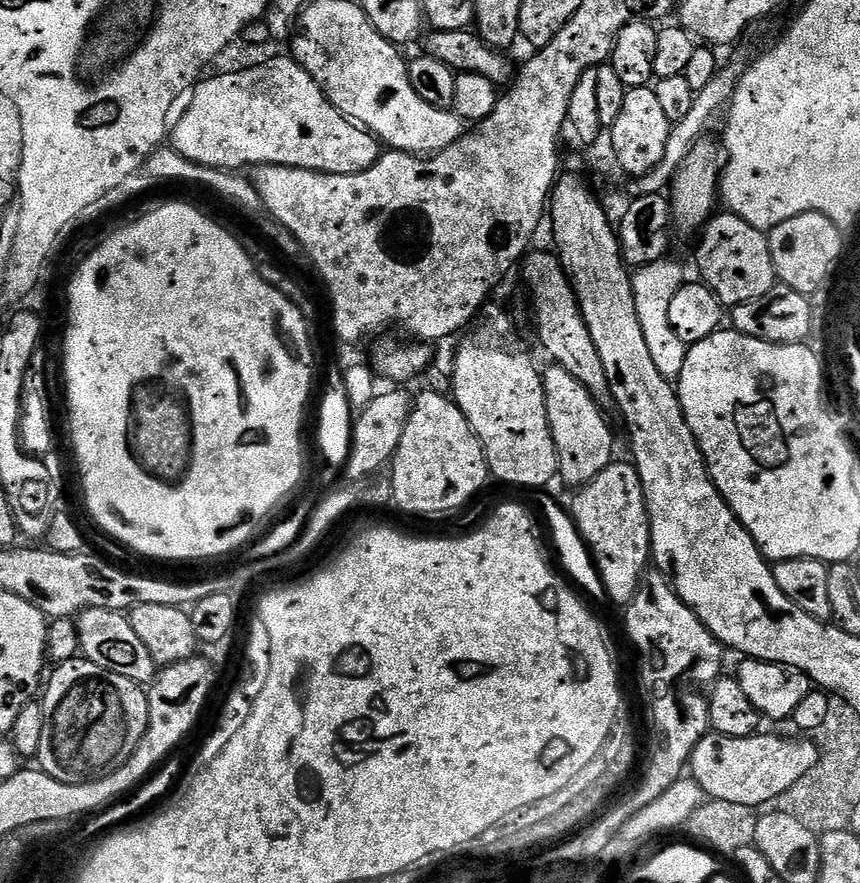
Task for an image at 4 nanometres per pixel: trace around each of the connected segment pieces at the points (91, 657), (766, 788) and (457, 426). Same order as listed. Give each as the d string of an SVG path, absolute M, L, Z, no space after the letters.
M87 608L79 613L75 626L83 659L94 662L94 666L102 666L102 670L110 670L110 674L122 674L122 678L130 678L141 686L151 685L156 679L158 665L150 658L150 650L146 650L138 634L134 634L134 626L125 613Z
M707 734L702 737L701 741L698 742L695 750L691 754L690 761L690 776L691 779L696 781L696 785L704 791L705 797L711 798L713 800L721 800L722 802L734 802L741 806L746 806L753 810L759 809L759 804L771 805L775 802L780 794L790 790L795 783L798 782L800 778L804 775L810 775L811 771L815 769L816 763L820 760L820 750L817 745L813 743L811 739L808 738L796 738L800 740L783 740L780 736L763 736L763 734L757 734L754 736L747 736L746 738L730 738L729 736L721 736L719 734Z
M427 390L421 393L421 396L415 397L406 430L402 430L402 442L392 456L392 498L395 507L400 507L404 512L413 512L416 516L436 516L439 512L452 512L462 507L467 500L474 499L483 490L484 483L490 480L490 473L482 442L474 434L455 399Z

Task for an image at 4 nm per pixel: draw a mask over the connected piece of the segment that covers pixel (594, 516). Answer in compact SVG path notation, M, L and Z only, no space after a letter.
M627 463L608 464L606 470L598 474L598 478L594 478L573 495L576 497L572 500L572 508L570 507L571 518L576 523L584 543L588 545L588 550L592 553L592 563L595 564L597 572L600 573L600 580L604 583L605 597L620 606L627 606L635 598L640 578L645 575L652 554L652 531L648 525L648 507L644 501L642 482L635 463Z

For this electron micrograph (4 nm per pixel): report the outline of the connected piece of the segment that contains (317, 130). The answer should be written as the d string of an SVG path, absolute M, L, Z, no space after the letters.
M283 54L265 65L256 66L253 69L243 69L238 73L220 72L216 76L210 77L209 80L207 78L201 79L196 84L196 88L196 104L192 104L192 112L188 112L188 116L184 116L184 120L180 120L180 128L176 128L176 140L171 144L172 148L180 144L180 147L175 149L176 152L189 159L190 162L227 170L243 170L244 167L247 169L249 166L257 164L277 164L278 166L305 168L306 170L325 172L326 174L358 174L359 172L365 172L370 166L374 166L374 162L382 155L380 141L367 128L361 128L359 124L343 116L328 101L328 95L321 90L318 82L314 82L314 78L310 78L308 71L299 62L292 59L291 55Z

